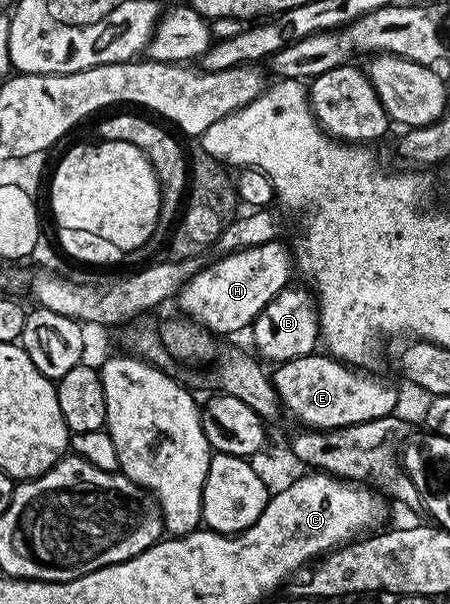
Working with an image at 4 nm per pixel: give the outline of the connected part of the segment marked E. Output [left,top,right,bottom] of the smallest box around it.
[273,353,399,431]

